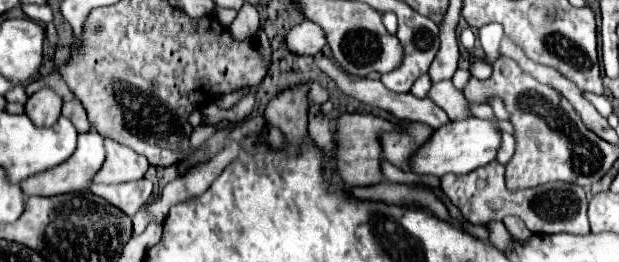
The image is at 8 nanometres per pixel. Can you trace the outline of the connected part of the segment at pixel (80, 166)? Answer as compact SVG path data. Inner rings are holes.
M84 132L78 134L78 148L72 154L72 160L66 160L64 164L60 164L60 168L52 168L48 172L40 172L24 182L20 182L24 194L28 196L58 196L58 194L68 194L68 192L80 192L86 190L92 182L92 178L96 176L96 172L102 168L104 164L104 138L96 132Z

